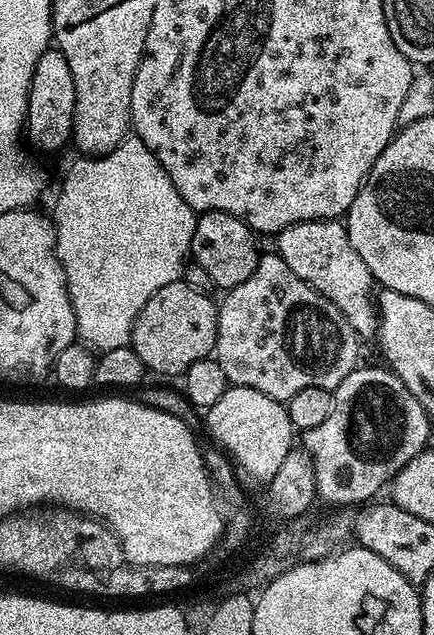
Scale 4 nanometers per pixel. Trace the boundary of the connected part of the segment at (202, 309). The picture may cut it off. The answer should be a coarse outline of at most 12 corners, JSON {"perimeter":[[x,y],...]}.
{"perimeter":[[181,279],[130,331],[145,368],[181,377],[213,353],[218,309]]}

